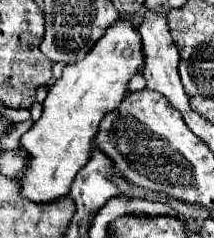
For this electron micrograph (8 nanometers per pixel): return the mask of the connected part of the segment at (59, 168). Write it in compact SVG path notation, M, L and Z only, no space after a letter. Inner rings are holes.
M117 20L83 60L65 66L61 80L49 88L43 102L43 116L19 140L19 148L27 152L25 172L19 178L21 198L35 204L49 204L69 194L73 178L91 158L99 122L119 106L127 82L139 72L141 64L143 50L139 32L133 30L129 20Z

